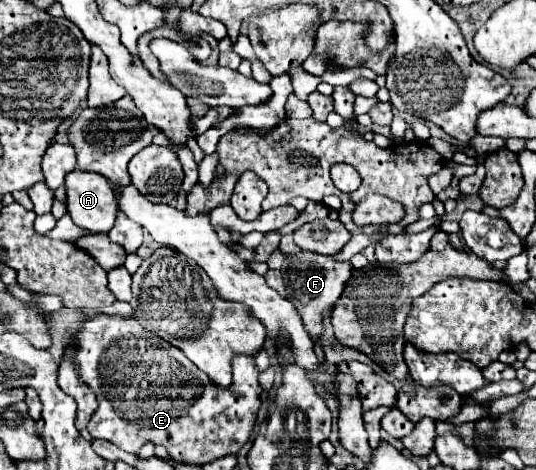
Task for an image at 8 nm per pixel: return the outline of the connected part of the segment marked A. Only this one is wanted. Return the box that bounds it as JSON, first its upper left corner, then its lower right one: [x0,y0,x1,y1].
[66,170,116,234]

